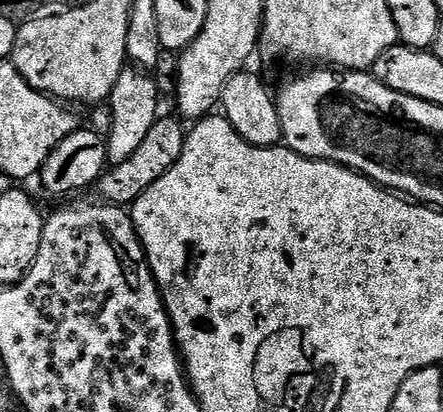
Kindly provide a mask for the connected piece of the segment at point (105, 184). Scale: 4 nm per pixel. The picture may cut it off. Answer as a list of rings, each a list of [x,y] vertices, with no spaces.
[[[159,116],[152,131],[148,131],[148,136],[140,142],[136,155],[124,159],[124,163],[119,165],[110,165],[102,174],[96,186],[97,196],[107,205],[133,206],[134,201],[140,199],[140,195],[144,195],[144,191],[148,191],[156,179],[160,179],[160,175],[172,171],[176,159],[180,159],[180,151],[184,151],[187,132],[187,126],[177,116]]]

